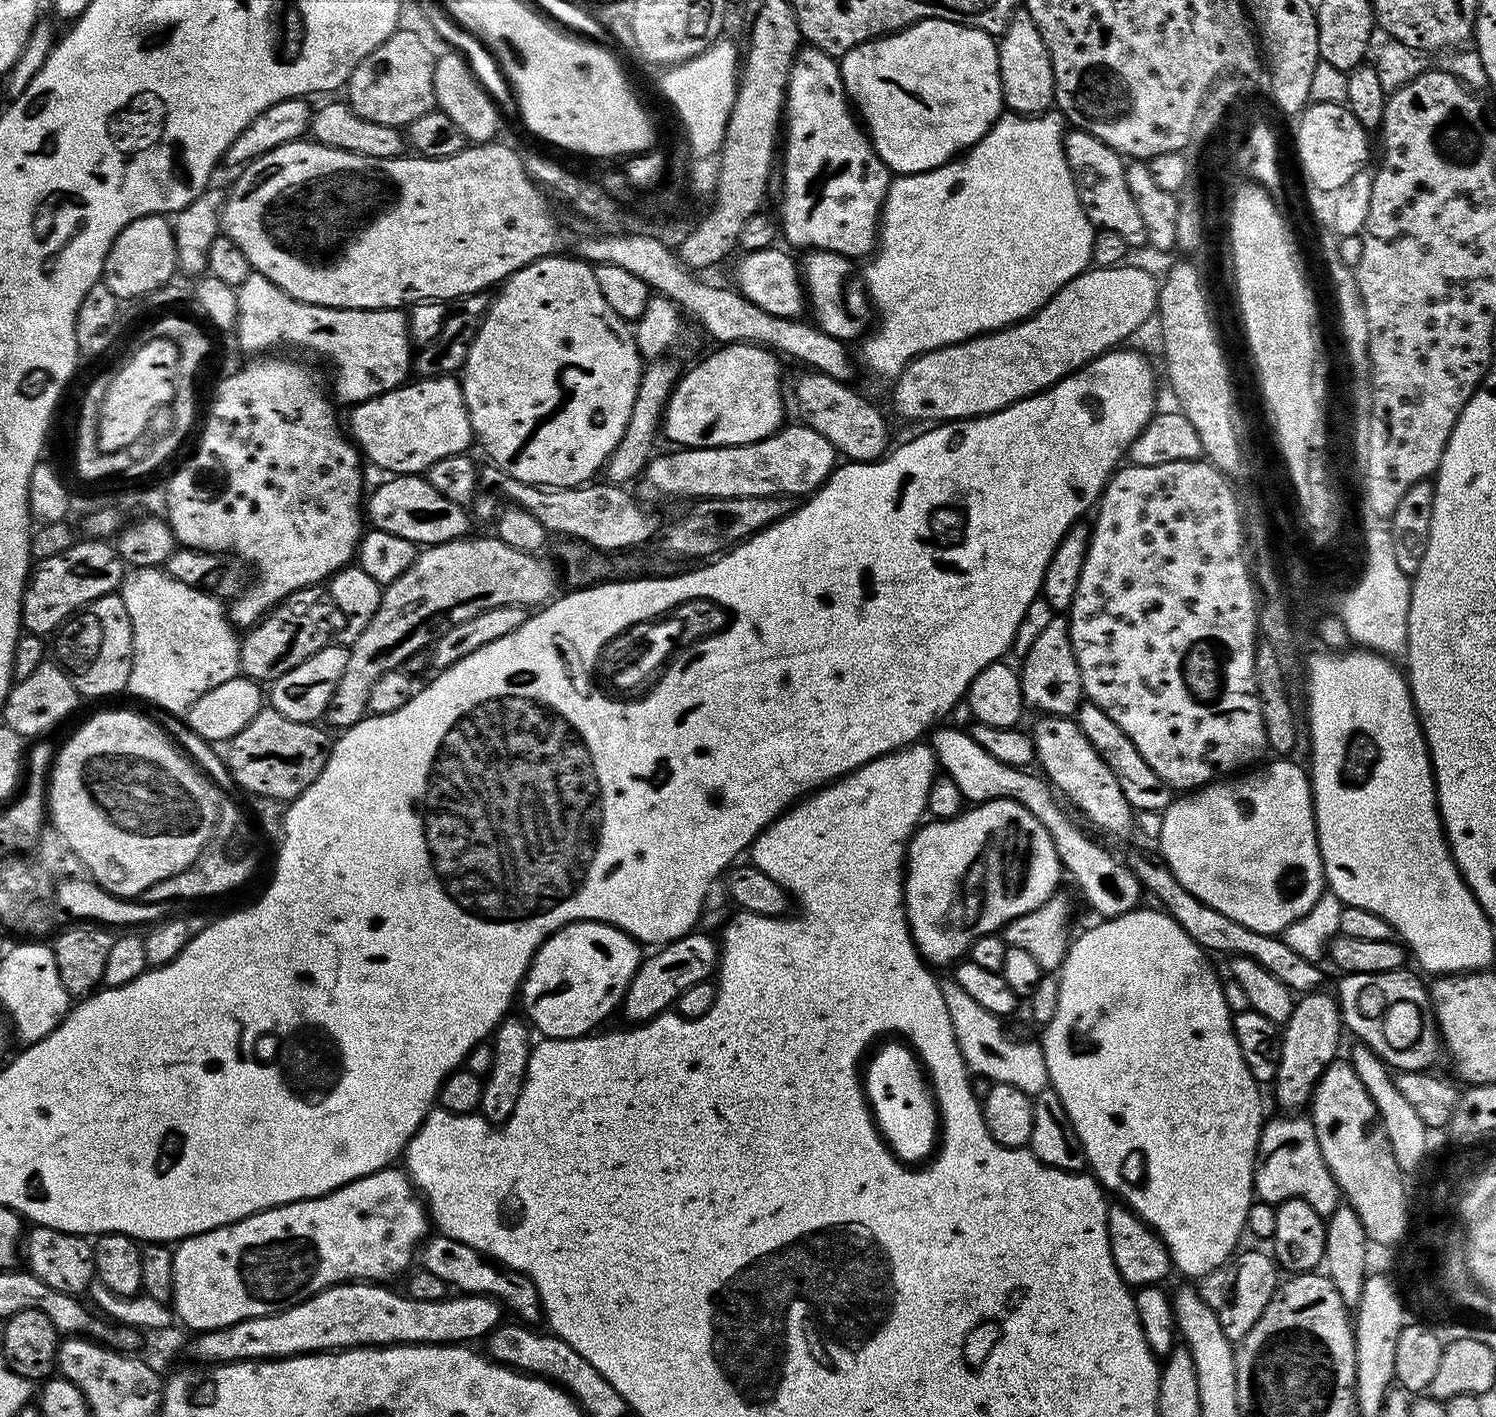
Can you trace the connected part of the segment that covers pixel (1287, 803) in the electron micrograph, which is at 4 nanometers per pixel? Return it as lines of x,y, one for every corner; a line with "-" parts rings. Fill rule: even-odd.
1272,758
1272,761
1265,768
1260,767
1253,767
1243,774
1236,774
1231,778
1221,778
1187,794
1177,795
1171,806
1165,808
1162,813
1162,830
1158,837
1161,852
1159,855
1174,874
1174,878
1178,878
1178,882
1182,882
1182,886
1186,886
1186,890
1190,890
1190,894
1197,896
1202,904
1226,914
1226,918
1234,918
1234,922
1242,922
1242,926
1255,932
1280,934
1291,923
1302,919
1326,891
1324,863
1320,860
1320,842
1316,838
1316,809
1312,802
1312,785
1309,773
1305,769
1303,772
1292,761
1292,758

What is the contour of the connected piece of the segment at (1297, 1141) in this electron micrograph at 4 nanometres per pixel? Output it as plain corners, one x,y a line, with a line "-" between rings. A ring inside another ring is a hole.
1304,1114
1280,1115
1284,1116
1276,1116
1273,1120
1271,1117
1260,1130
1256,1161
1252,1167
1255,1195
1273,1206
1284,1200
1305,1200
1321,1218
1327,1218
1341,1203
1342,1193
1322,1158
1311,1119

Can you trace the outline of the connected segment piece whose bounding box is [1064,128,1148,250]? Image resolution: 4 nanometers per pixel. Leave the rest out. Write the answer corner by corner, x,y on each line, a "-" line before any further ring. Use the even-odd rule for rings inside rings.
1080,128
1065,131
1064,153
1070,166
1070,174
1074,178
1080,205
1093,229
1115,230
1121,238
1126,238
1129,249
1143,249
1148,242
1146,226
1142,223
1142,214
1130,195
1130,186
1126,186
1125,157
1106,146
1106,142
1094,138
1094,134
1086,134

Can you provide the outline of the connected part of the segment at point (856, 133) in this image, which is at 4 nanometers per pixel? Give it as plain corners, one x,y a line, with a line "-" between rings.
811,46
801,47
797,52
784,101
782,150
783,146
785,200
782,236
797,244
800,250
824,248
849,258
867,257
878,244
878,225
884,200
888,197
890,169
872,147
867,131
858,126
844,90
837,57
828,56

